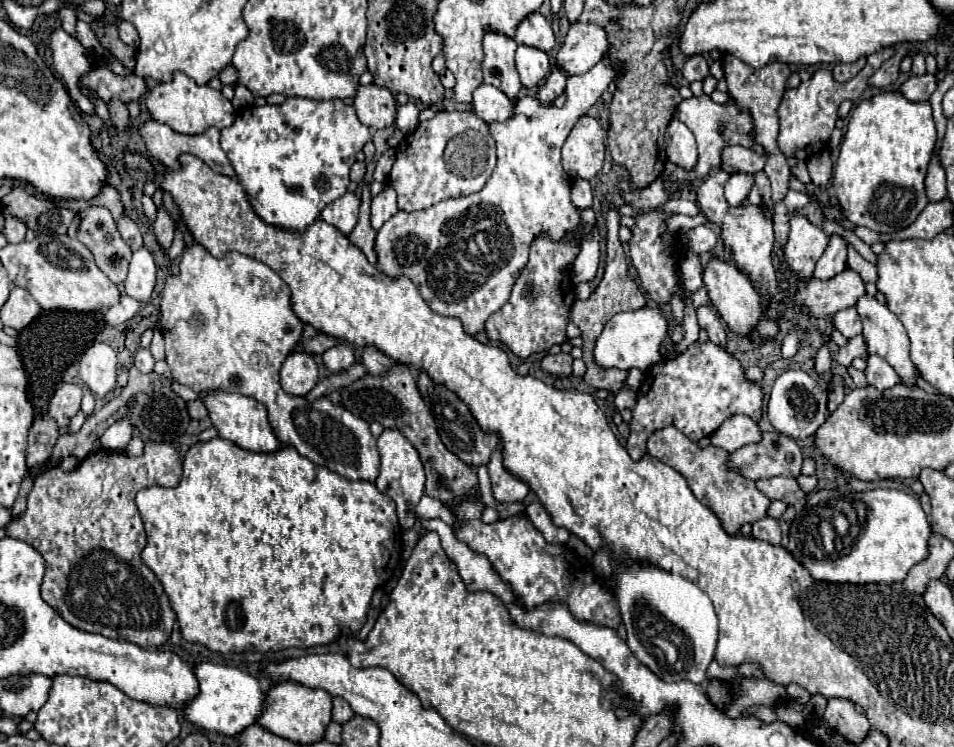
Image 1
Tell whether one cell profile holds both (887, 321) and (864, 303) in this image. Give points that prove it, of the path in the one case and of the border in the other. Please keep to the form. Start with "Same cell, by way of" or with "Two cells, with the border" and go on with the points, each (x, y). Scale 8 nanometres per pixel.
Same cell, by way of (877, 309)

